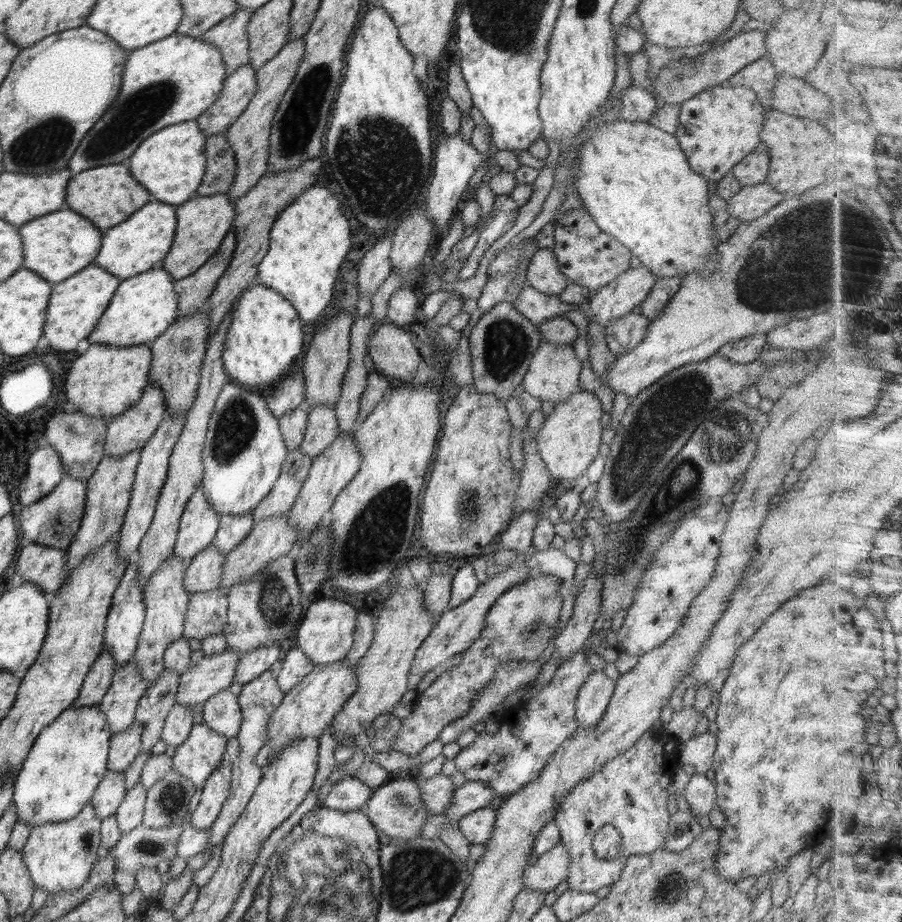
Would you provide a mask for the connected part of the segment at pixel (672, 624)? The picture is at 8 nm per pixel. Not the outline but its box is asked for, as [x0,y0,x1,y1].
[616,500,729,656]

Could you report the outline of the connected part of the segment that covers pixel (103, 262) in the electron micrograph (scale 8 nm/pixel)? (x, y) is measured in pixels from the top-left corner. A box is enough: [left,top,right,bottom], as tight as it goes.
[94,200,177,280]

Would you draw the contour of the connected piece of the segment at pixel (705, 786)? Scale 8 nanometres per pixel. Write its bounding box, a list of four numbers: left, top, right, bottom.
[684,772,717,815]

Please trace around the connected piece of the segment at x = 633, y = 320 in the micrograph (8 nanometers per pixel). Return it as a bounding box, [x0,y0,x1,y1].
[604,313,650,355]

